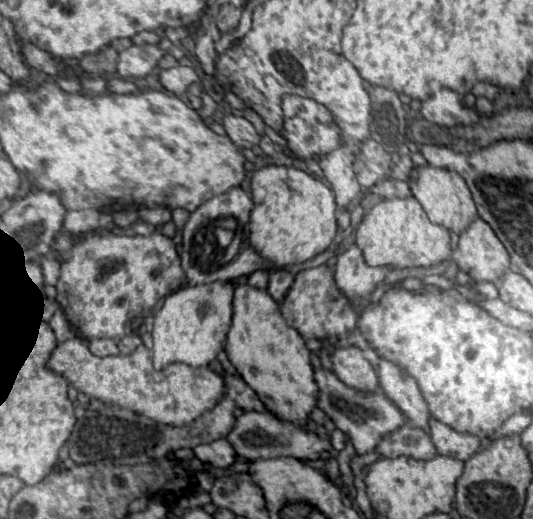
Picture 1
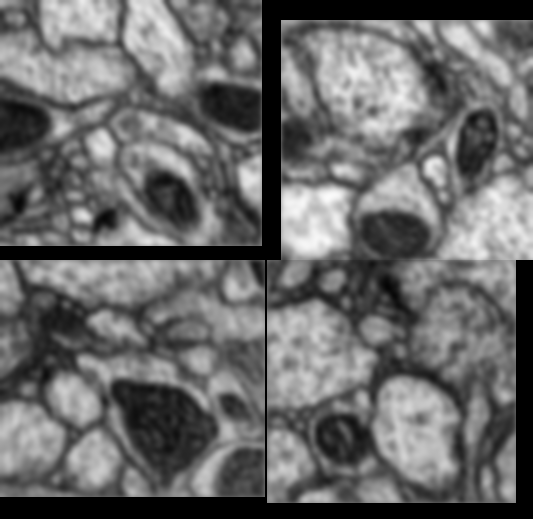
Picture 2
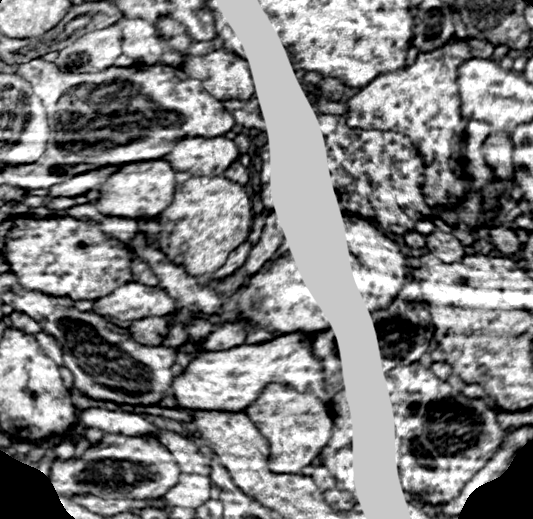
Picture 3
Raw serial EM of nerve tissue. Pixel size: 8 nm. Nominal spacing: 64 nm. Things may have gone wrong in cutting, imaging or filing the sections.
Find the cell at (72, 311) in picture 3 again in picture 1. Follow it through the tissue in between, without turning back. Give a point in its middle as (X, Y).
(365, 418)

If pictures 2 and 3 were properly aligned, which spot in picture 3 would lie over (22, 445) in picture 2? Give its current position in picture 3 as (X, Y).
(207, 216)

